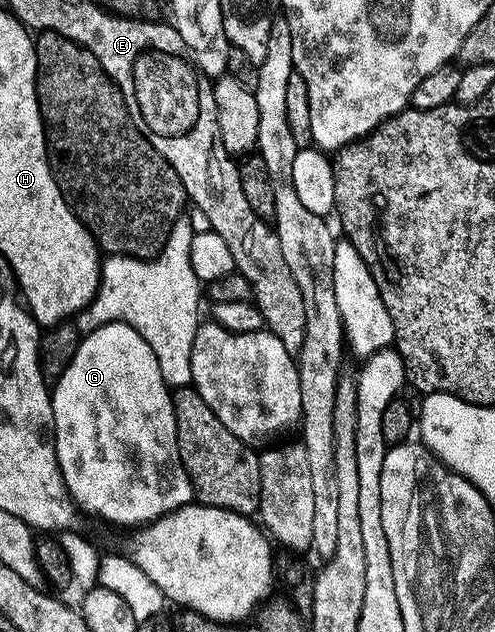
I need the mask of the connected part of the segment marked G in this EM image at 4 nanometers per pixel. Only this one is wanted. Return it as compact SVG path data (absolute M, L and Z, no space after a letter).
M126 324L104 325L94 332L87 334L80 342L79 351L71 365L63 375L58 378L60 397L58 393L58 422L56 425L56 455L64 477L68 496L79 508L86 508L88 512L112 525L134 525L141 527L151 524L162 517L178 512L180 508L193 504L196 498L196 488L188 474L187 468L180 458L178 423L176 422L173 390L162 379L161 368L158 367L157 356L153 348Z

